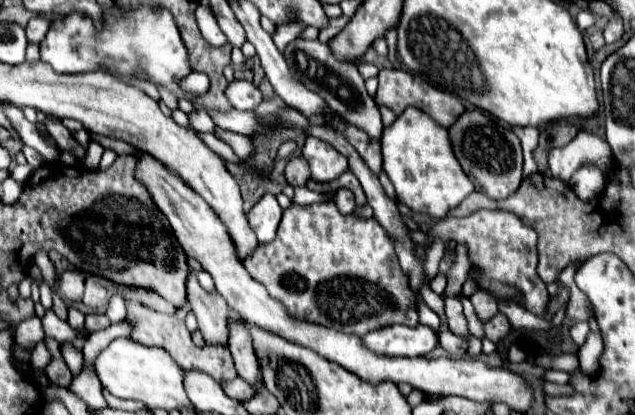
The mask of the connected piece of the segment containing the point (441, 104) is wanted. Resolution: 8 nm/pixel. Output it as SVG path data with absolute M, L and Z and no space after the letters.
M380 69L378 91L376 91L374 101L378 107L384 105L384 107L392 109L396 115L402 115L406 107L422 109L426 115L430 115L434 121L438 121L438 125L442 125L442 127L450 127L456 121L456 117L466 111L466 107L464 107L466 101L462 97L458 97L458 95L454 95L442 87L430 85L422 77L418 77L410 71L398 71L398 69Z

